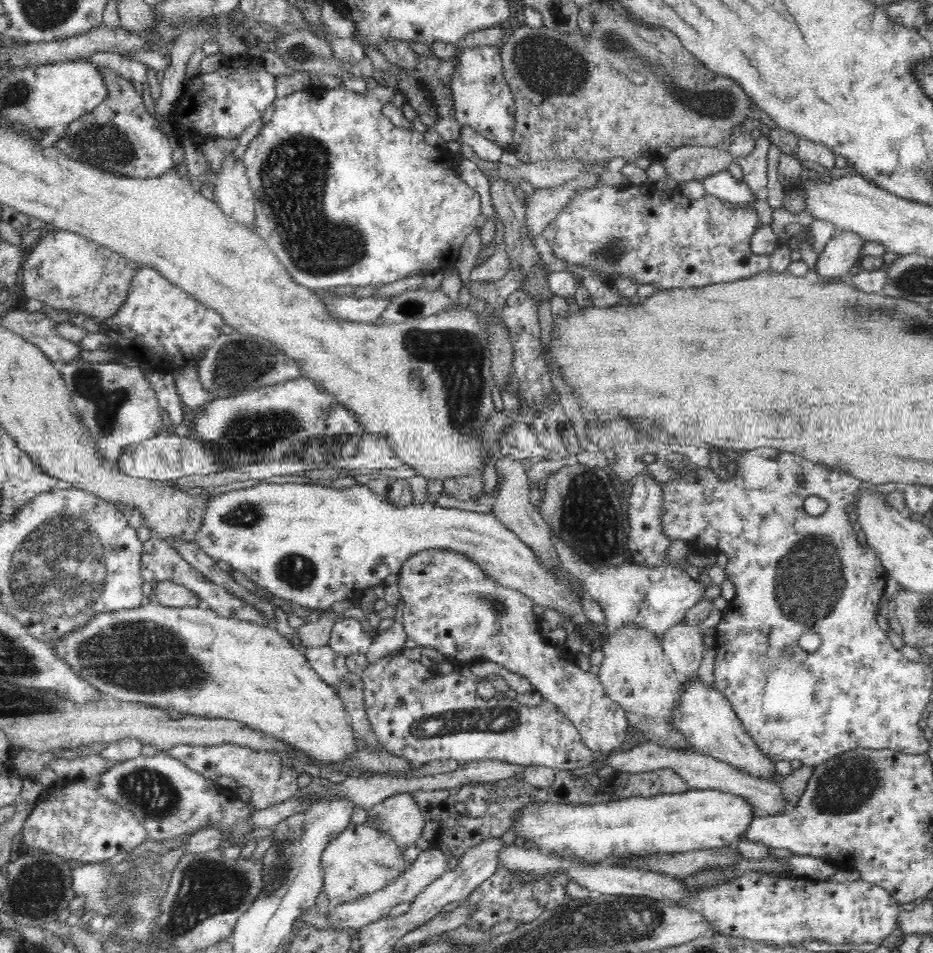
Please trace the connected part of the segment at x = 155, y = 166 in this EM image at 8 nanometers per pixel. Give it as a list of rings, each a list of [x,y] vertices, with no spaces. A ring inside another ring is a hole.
[[[101,68],[105,73],[104,79],[108,83],[108,96],[98,108],[95,108],[83,117],[68,124],[64,135],[54,143],[62,151],[66,151],[70,157],[80,159],[87,163],[102,167],[102,169],[116,171],[122,175],[130,175],[136,178],[154,178],[162,176],[166,171],[175,168],[172,160],[172,148],[168,143],[168,136],[160,131],[152,116],[146,111],[142,95],[134,90],[132,82],[125,78],[120,78],[108,69]]]

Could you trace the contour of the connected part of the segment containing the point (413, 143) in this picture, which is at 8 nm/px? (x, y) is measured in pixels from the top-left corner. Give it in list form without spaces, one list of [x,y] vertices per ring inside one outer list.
[[[373,77],[366,81],[366,94],[358,94],[343,87],[326,89],[318,86],[307,87],[286,98],[276,98],[271,121],[266,124],[248,144],[244,152],[242,163],[245,166],[249,187],[255,196],[256,232],[266,241],[269,248],[276,255],[284,269],[290,274],[292,281],[304,289],[314,292],[318,289],[334,289],[339,286],[358,287],[374,286],[382,288],[402,279],[408,279],[415,272],[418,275],[430,274],[433,271],[450,270],[459,260],[460,246],[467,236],[477,228],[483,213],[480,210],[480,195],[465,181],[460,179],[453,166],[452,156],[444,148],[432,146],[424,140],[424,133],[415,129],[395,126],[390,118],[381,113],[381,108],[392,104],[399,89],[384,86]]]

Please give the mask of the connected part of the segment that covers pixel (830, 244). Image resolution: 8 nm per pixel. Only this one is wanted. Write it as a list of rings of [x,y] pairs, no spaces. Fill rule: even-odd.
[[[836,230],[832,238],[826,243],[826,246],[819,252],[818,260],[816,262],[816,270],[809,275],[813,279],[830,281],[839,280],[846,275],[849,270],[859,262],[857,254],[863,242],[858,234],[849,232],[849,230]]]

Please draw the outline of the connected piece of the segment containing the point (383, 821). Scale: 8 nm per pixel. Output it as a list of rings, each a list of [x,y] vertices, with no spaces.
[[[410,793],[385,798],[367,812],[365,824],[374,831],[387,834],[398,850],[406,851],[416,840],[422,839],[424,817]]]

